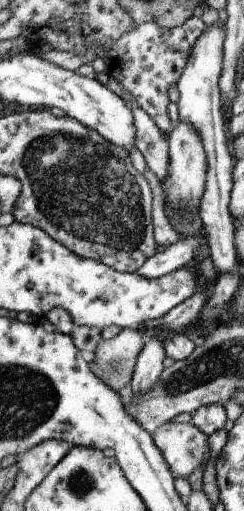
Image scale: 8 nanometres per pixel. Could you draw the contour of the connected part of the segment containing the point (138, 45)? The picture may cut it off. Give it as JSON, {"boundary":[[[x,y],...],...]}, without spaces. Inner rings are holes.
{"boundary":[[[190,16],[180,26],[169,29],[151,22],[142,23],[136,25],[136,30],[130,30],[116,40],[105,52],[108,60],[106,73],[120,82],[164,135],[172,128],[166,113],[166,104],[169,102],[167,90],[171,85],[176,86],[188,54],[203,29],[202,20],[196,16]]]}

